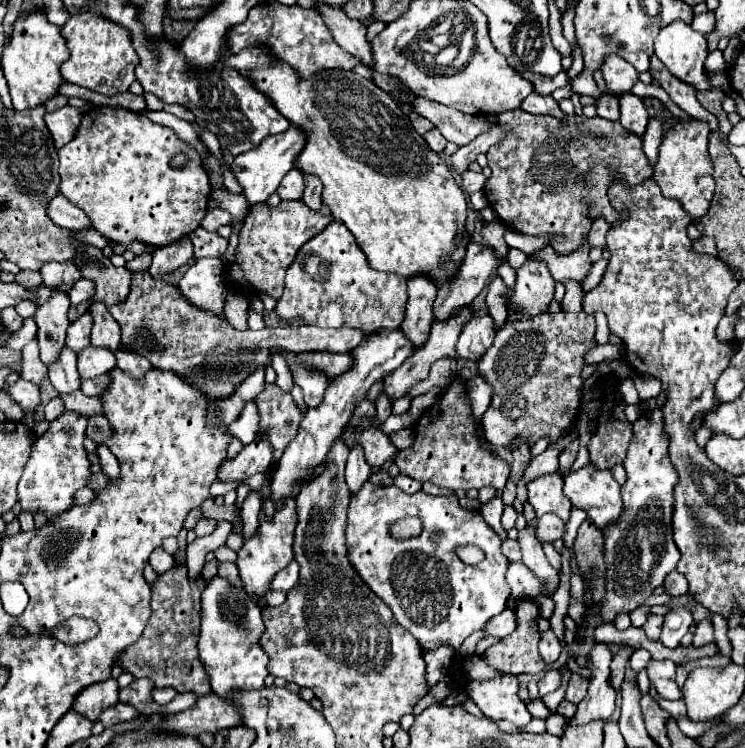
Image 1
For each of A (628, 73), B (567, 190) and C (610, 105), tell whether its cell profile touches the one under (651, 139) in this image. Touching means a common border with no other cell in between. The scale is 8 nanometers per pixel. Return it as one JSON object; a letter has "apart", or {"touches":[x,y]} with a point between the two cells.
{"A":"apart","B":{"touches":[645,153]},"C":"apart"}

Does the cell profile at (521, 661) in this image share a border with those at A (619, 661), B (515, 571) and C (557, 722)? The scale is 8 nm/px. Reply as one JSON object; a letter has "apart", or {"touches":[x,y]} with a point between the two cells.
{"A":"apart","B":{"touches":[527,599]},"C":"apart"}

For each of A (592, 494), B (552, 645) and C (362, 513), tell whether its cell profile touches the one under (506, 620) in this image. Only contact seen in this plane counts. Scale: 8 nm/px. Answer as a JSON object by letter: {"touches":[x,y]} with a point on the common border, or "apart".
{"A":"apart","B":"apart","C":{"touches":[493,617]}}

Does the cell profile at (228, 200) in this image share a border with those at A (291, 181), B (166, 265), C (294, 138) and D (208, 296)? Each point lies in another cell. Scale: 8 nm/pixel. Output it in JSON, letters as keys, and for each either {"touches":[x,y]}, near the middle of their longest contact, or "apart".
{"A":"apart","B":"apart","C":{"touches":[245,198]},"D":"apart"}

